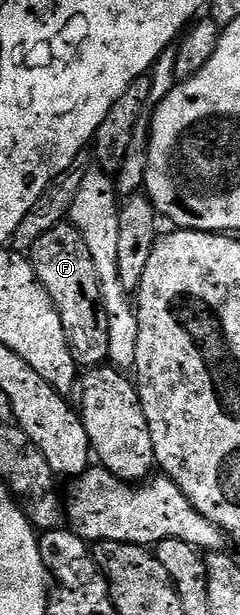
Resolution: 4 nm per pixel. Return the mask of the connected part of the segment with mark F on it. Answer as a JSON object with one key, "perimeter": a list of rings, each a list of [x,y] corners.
{"perimeter":[[[69,223],[52,227],[44,231],[40,239],[36,239],[36,243],[28,251],[28,256],[34,264],[40,283],[58,308],[60,323],[64,323],[66,338],[79,366],[97,367],[103,364],[110,356],[110,317],[102,305],[100,279],[96,275],[96,267],[88,251],[88,243],[84,243],[80,231],[76,231],[76,227]]]}

